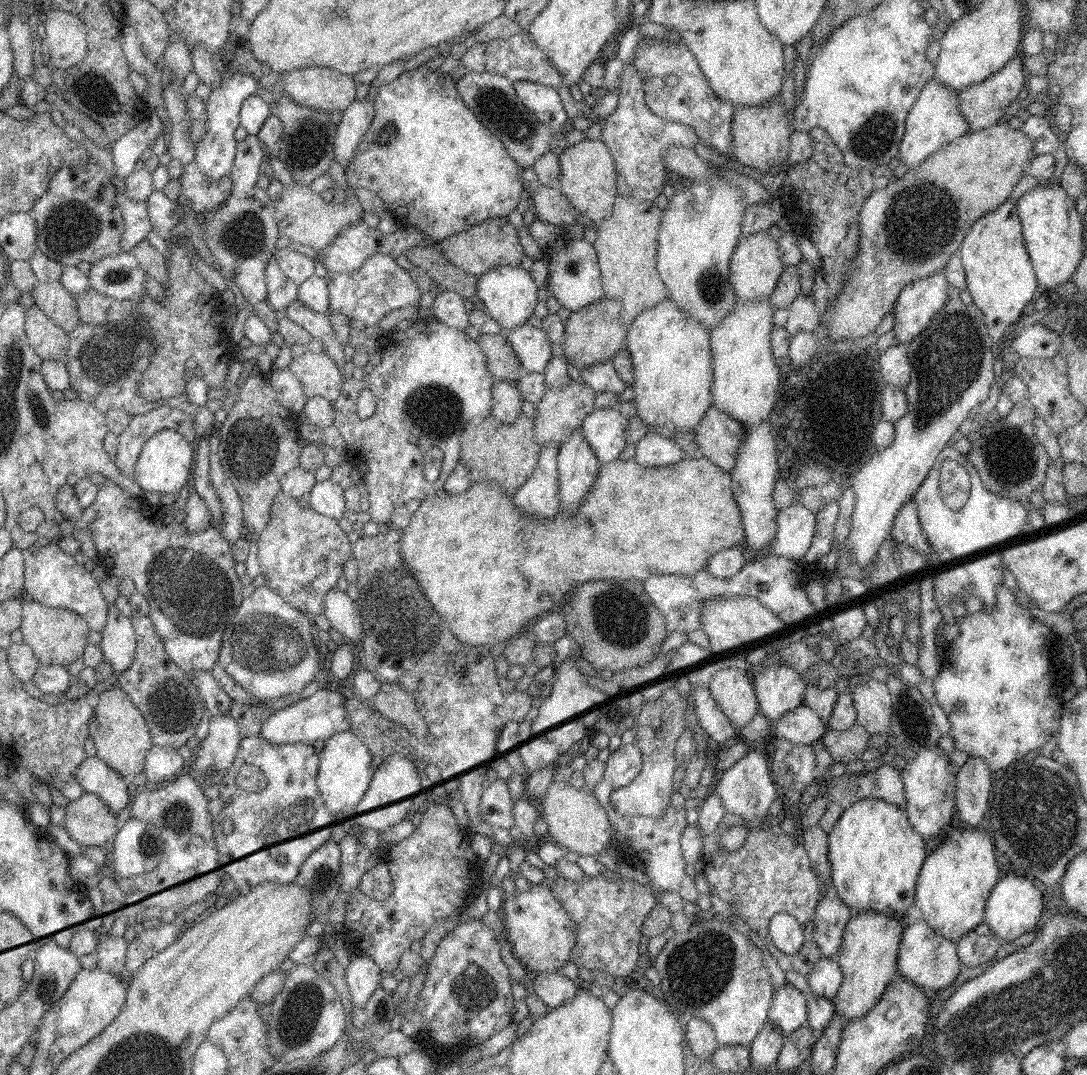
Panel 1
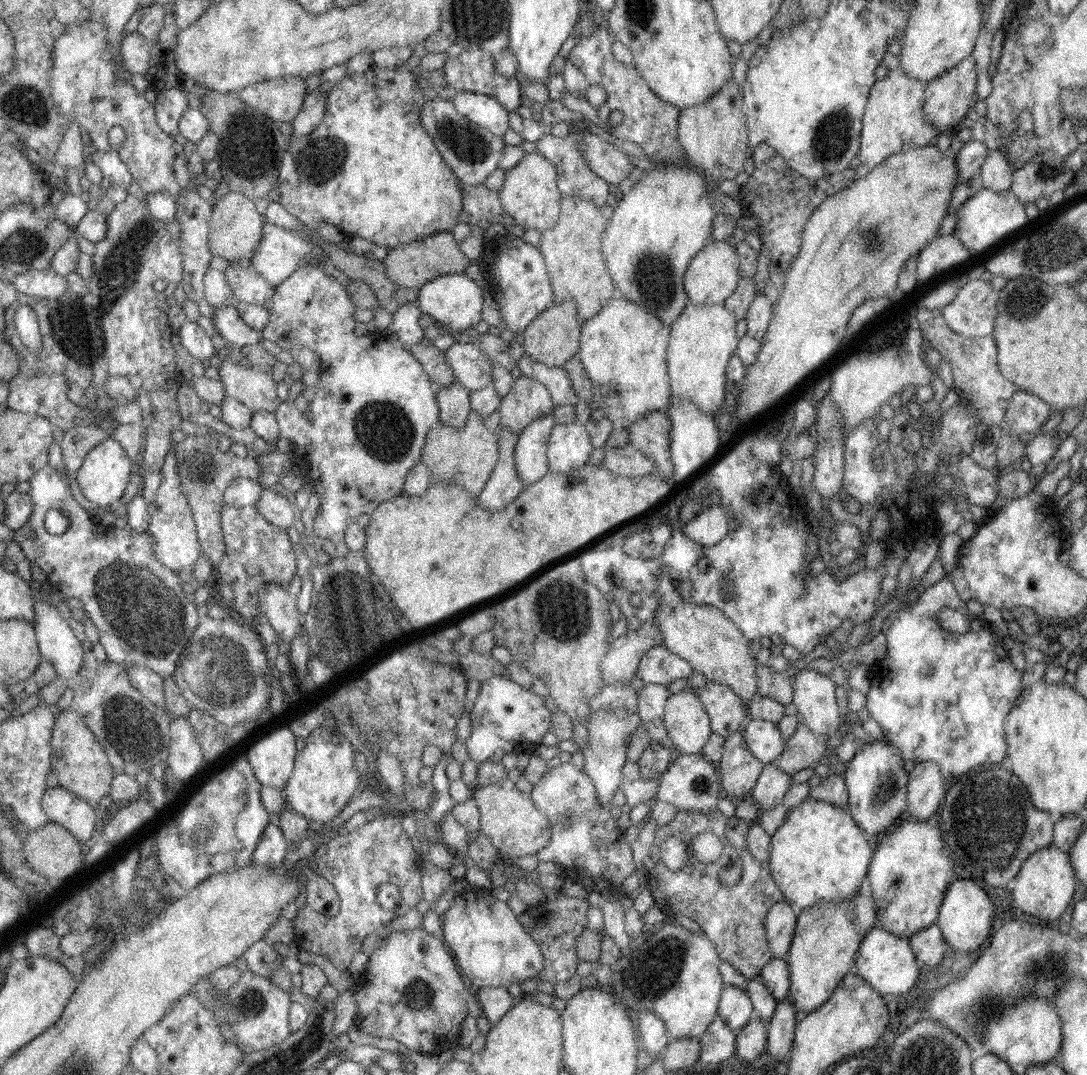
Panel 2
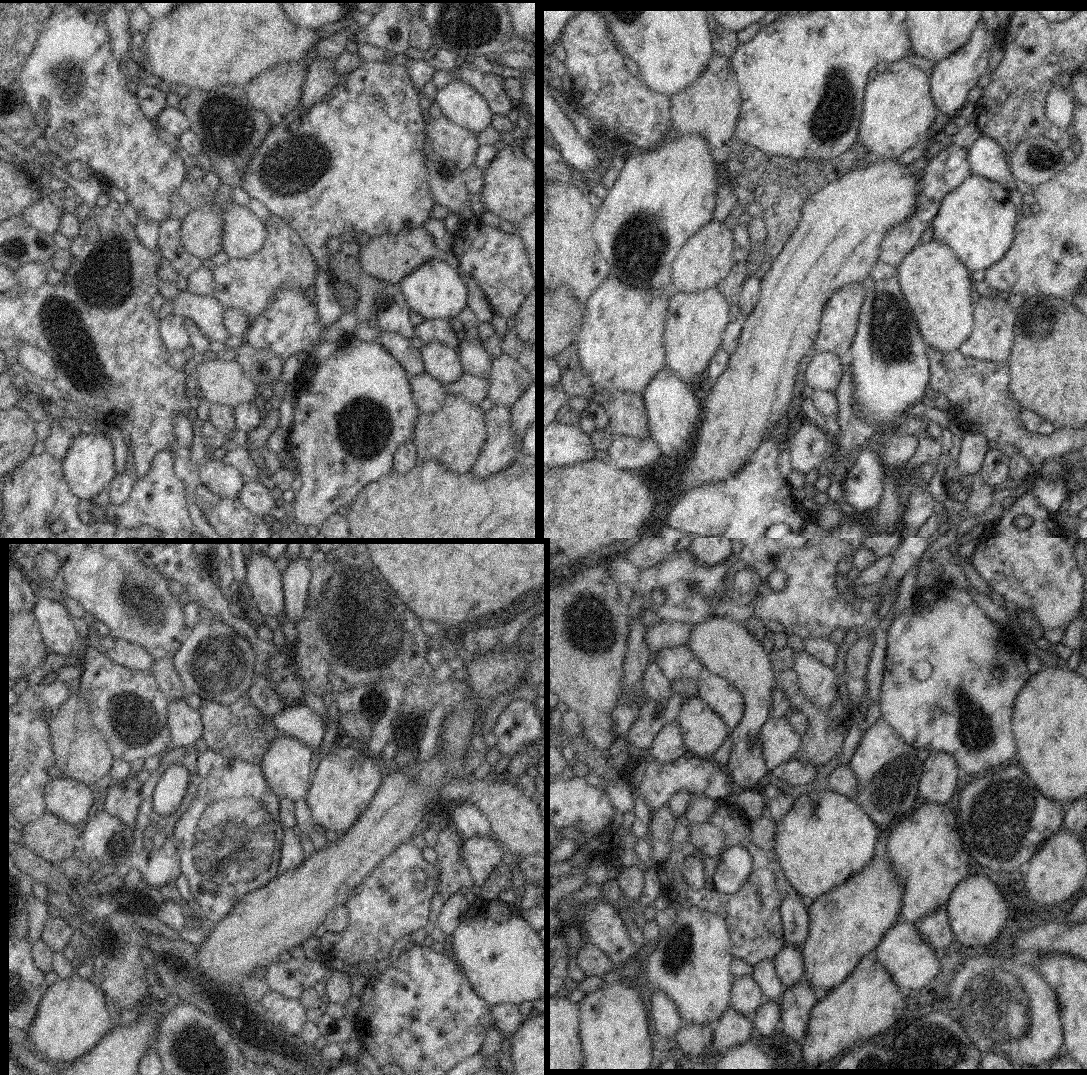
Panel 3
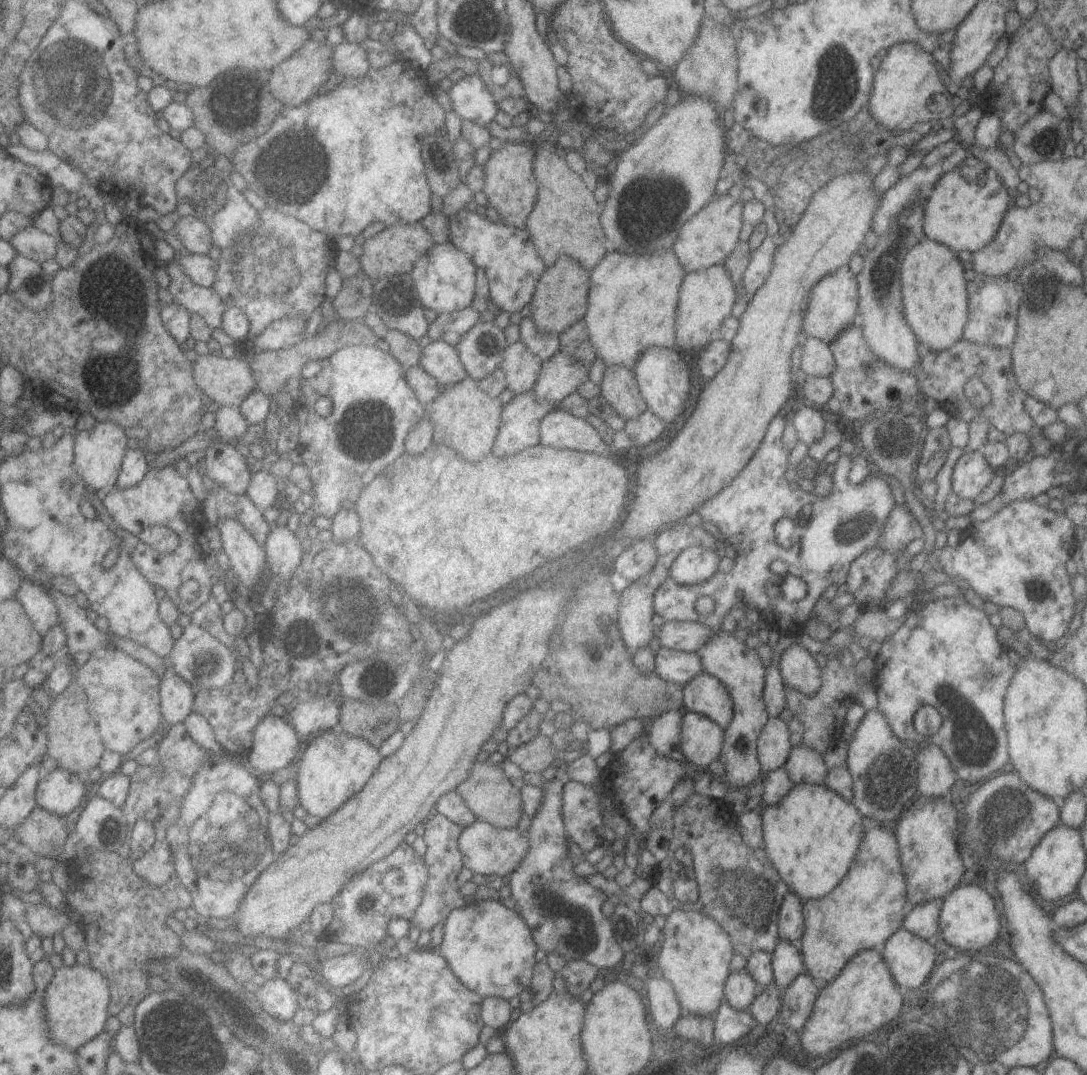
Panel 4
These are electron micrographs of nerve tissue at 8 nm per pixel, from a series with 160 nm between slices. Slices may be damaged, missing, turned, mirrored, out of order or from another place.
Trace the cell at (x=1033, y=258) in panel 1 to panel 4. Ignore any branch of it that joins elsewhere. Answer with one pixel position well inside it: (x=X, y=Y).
(x=963, y=210)

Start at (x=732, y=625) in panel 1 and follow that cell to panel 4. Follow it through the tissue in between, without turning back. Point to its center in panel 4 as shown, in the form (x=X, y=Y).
(x=726, y=658)

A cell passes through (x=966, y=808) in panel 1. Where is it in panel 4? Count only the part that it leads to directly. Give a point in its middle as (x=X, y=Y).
(x=935, y=776)

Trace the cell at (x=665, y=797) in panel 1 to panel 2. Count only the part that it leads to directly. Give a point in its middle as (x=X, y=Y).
(x=615, y=713)

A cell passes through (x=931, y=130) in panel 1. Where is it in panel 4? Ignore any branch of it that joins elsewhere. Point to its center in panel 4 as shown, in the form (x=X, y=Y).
(x=906, y=90)

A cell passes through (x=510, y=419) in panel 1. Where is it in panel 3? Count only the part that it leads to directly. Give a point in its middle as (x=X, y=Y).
(x=428, y=393)

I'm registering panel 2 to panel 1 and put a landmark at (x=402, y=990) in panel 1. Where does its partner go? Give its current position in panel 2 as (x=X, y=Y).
(x=348, y=999)

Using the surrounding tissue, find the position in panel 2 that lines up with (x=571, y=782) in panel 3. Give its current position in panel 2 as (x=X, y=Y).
(x=559, y=780)

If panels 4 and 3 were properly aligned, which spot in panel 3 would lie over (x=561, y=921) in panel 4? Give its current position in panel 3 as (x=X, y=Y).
(x=567, y=914)

